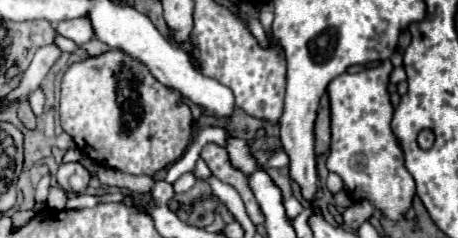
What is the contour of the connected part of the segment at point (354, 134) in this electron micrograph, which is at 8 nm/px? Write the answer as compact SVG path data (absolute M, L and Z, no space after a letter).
M382 61L378 67L362 69L360 73L342 73L328 85L332 109L332 145L326 159L328 171L342 177L352 201L372 201L386 219L400 221L414 199L414 179L404 167L400 141L392 133L390 121L394 107L388 95L392 63Z

